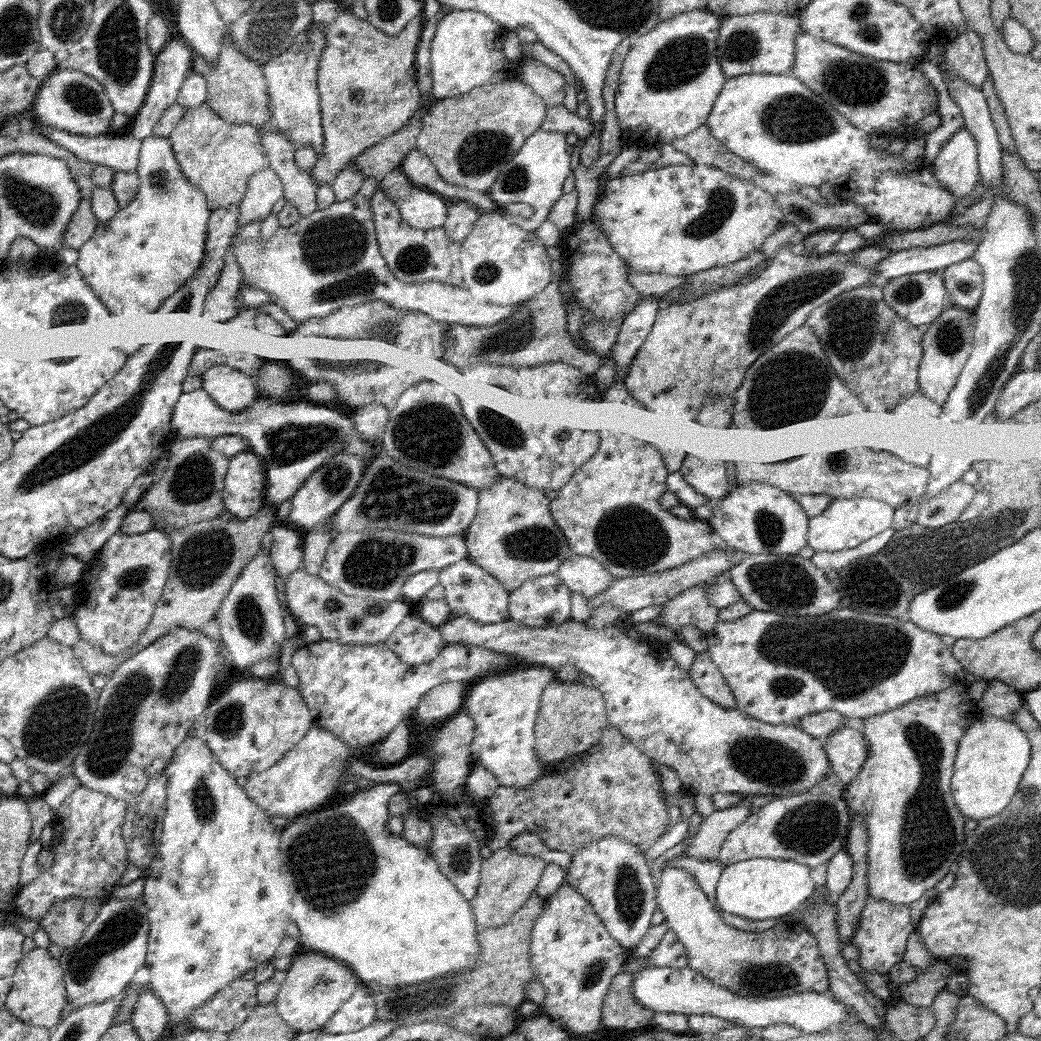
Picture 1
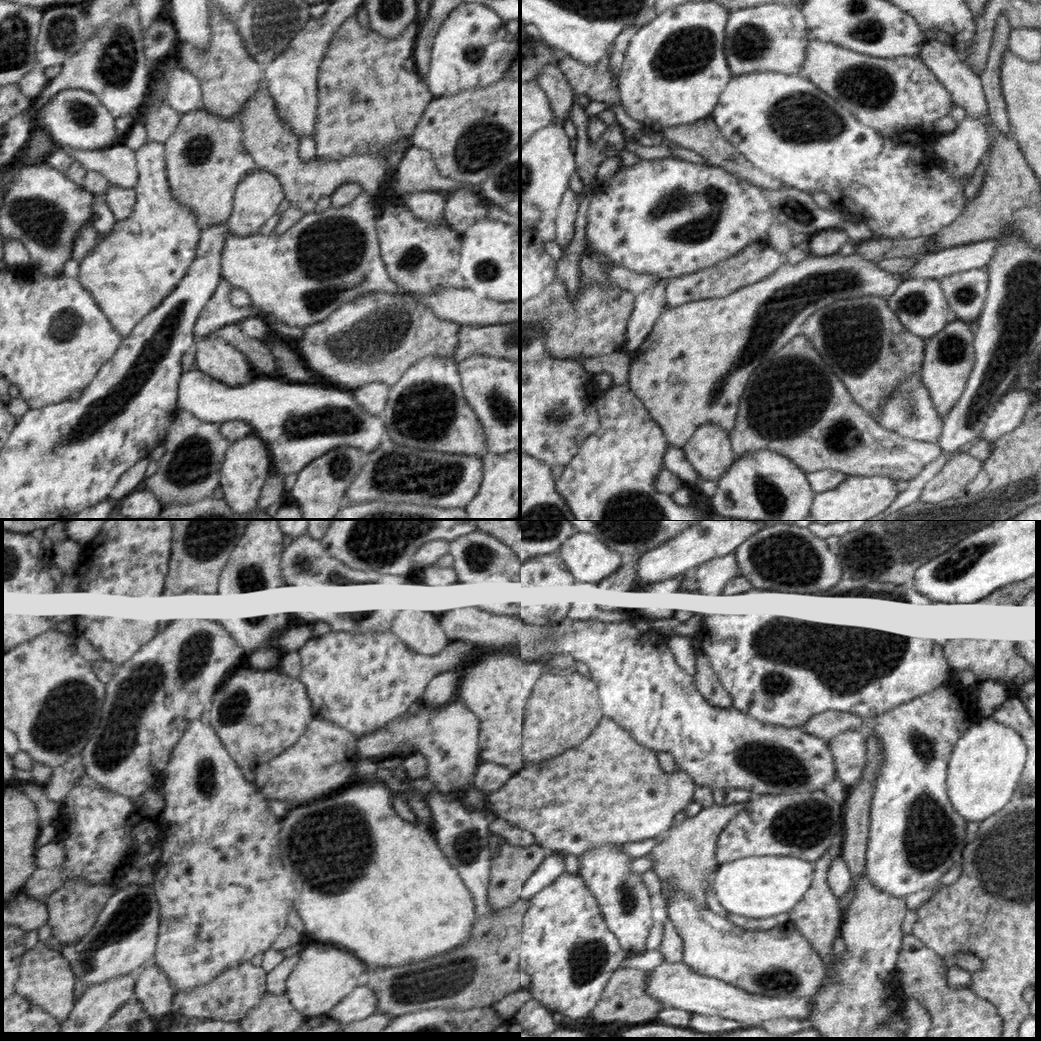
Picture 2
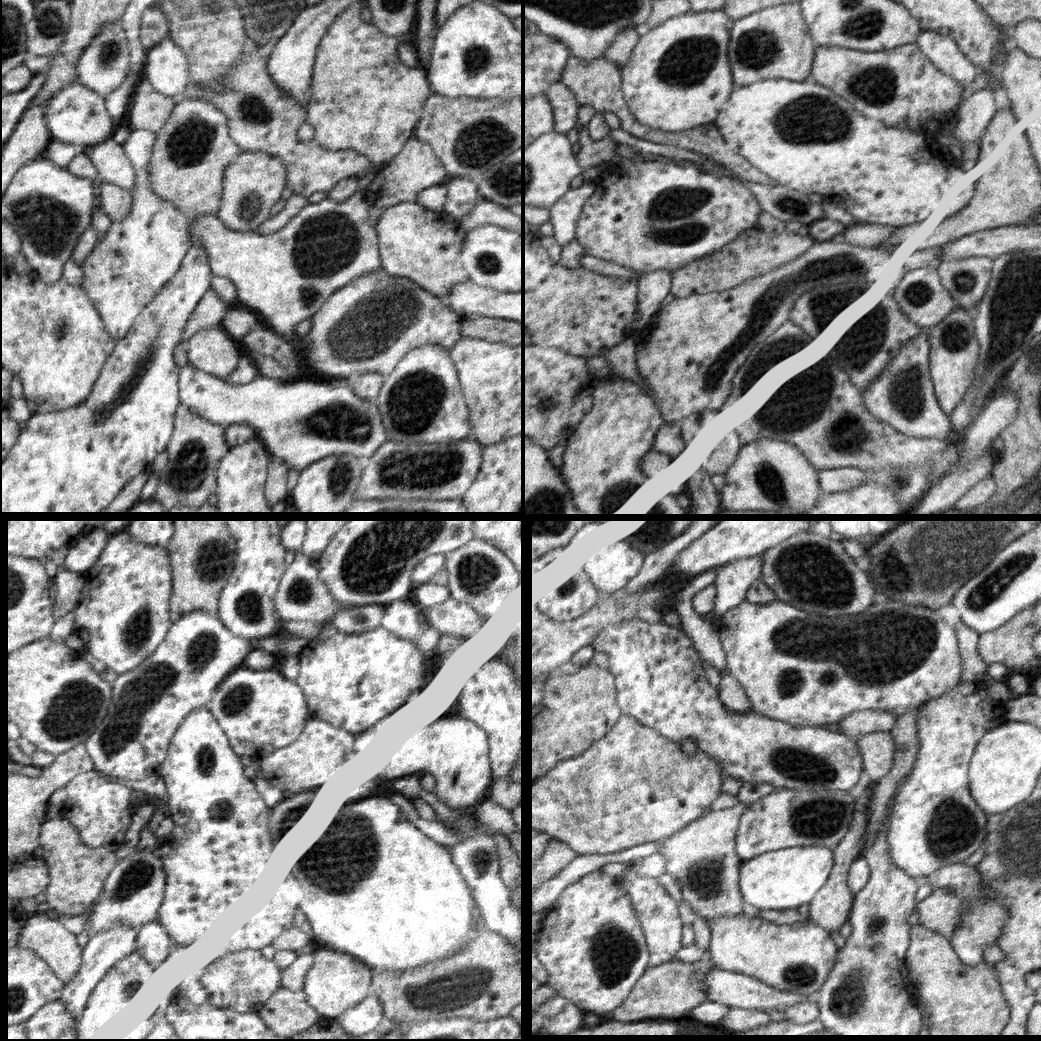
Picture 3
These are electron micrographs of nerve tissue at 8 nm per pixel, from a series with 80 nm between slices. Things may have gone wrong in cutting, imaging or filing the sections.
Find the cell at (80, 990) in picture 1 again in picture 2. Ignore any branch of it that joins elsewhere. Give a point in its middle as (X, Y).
(127, 934)

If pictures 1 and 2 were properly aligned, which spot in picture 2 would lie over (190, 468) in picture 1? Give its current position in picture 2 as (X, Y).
(188, 450)

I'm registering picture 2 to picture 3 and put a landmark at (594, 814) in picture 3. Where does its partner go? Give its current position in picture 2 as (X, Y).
(571, 814)

